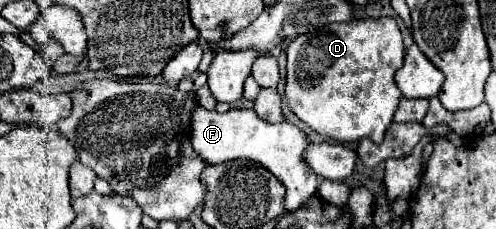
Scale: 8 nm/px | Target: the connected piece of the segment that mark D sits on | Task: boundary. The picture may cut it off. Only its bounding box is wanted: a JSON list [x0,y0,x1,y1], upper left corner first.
[286,17,404,143]

